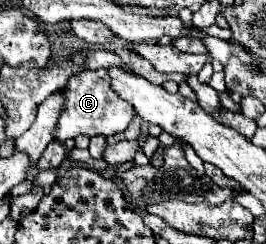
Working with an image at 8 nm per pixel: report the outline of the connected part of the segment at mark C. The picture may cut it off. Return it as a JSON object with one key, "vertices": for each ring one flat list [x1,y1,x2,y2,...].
{"vertices":[[96,69,96,71,82,71,76,73,68,79,68,85,64,87,64,97,66,97,66,107,60,115,58,127,54,131,54,137,60,141,66,141,76,135,114,135,114,133,124,133,126,127,134,121,136,113,130,109,128,101,122,101,114,89,110,89,110,75,106,69]]}

